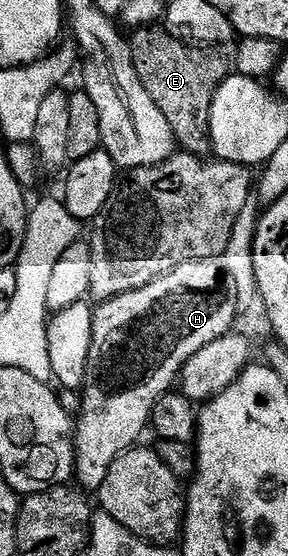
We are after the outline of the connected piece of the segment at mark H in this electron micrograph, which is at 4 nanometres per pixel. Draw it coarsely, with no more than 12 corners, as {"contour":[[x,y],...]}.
{"contour":[[215,258],[101,301],[74,421],[100,490],[242,297]]}

